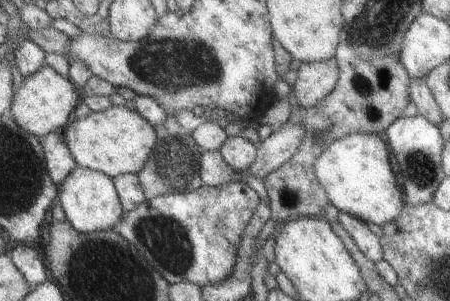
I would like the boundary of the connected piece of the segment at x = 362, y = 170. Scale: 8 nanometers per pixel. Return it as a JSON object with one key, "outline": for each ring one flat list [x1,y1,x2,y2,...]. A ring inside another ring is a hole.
{"outline":[[350,133,331,142,315,157,313,173,316,180,325,190,329,203,336,208,338,213,346,213,364,222,373,222,383,225,394,220,404,206,404,198,401,186,396,183,394,174,388,163,388,150,386,143,375,133]]}

